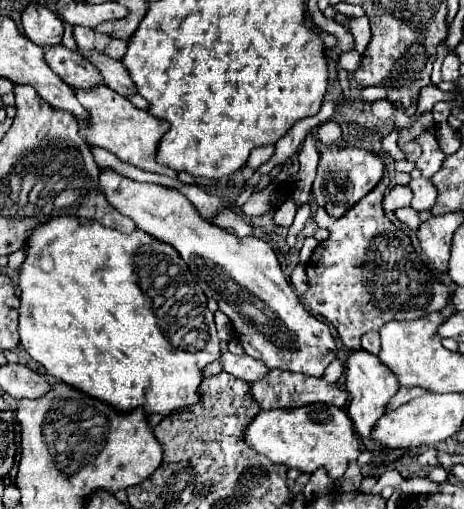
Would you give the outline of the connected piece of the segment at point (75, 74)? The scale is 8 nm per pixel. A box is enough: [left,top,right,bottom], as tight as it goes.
[45,44,105,90]

